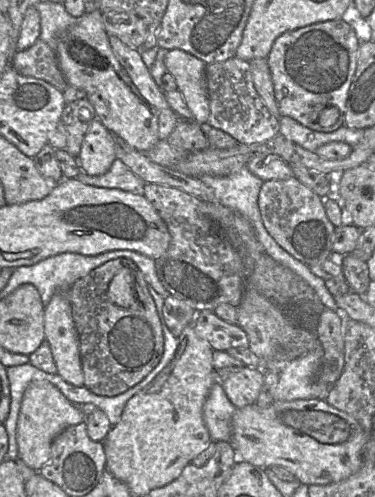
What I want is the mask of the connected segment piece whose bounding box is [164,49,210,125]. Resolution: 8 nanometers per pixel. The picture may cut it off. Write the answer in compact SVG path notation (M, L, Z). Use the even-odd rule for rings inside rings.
M179 49L169 50L164 65L175 79L177 89L199 125L207 123L210 115L206 89L206 64Z

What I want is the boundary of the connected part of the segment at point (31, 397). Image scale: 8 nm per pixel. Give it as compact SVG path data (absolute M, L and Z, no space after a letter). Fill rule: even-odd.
M34 381L26 388L17 423L19 461L31 470L41 470L49 461L55 438L67 427L86 421L86 415L48 381Z

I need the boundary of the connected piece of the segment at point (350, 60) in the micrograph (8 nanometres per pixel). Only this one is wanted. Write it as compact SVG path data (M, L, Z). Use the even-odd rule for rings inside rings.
M343 19L310 24L280 35L274 41L267 57L280 116L289 117L313 131L322 133L331 133L343 126L347 95L357 65L358 48L359 42L354 29ZM328 106L336 107L339 117L332 126L322 127L317 123L317 118Z

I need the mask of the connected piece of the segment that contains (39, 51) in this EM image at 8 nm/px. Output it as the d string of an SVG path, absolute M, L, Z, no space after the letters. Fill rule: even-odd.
M41 39L26 50L17 50L11 65L21 75L42 79L61 92L69 85L60 69L56 51Z

